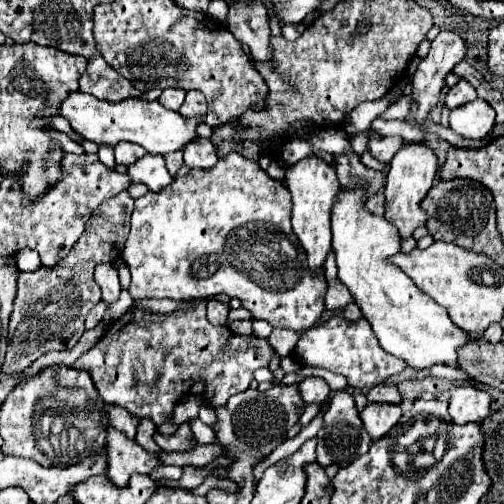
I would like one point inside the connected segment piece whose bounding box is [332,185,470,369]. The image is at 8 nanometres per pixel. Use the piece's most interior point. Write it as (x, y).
(408, 324)

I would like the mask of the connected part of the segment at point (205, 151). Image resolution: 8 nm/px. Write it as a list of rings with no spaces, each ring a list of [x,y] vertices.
[[[210,139],[190,141],[184,147],[184,165],[188,165],[190,169],[212,169],[216,161],[216,149]]]

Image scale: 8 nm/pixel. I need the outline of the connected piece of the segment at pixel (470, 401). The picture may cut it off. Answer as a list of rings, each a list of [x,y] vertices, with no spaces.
[[[456,387],[450,391],[448,413],[454,423],[480,423],[490,415],[490,395],[474,387]]]

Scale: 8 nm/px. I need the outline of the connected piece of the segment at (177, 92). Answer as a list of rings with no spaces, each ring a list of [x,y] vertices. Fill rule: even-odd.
[[[164,89],[162,95],[160,95],[160,103],[166,107],[166,109],[172,109],[172,111],[178,111],[184,103],[184,91],[182,89]]]

